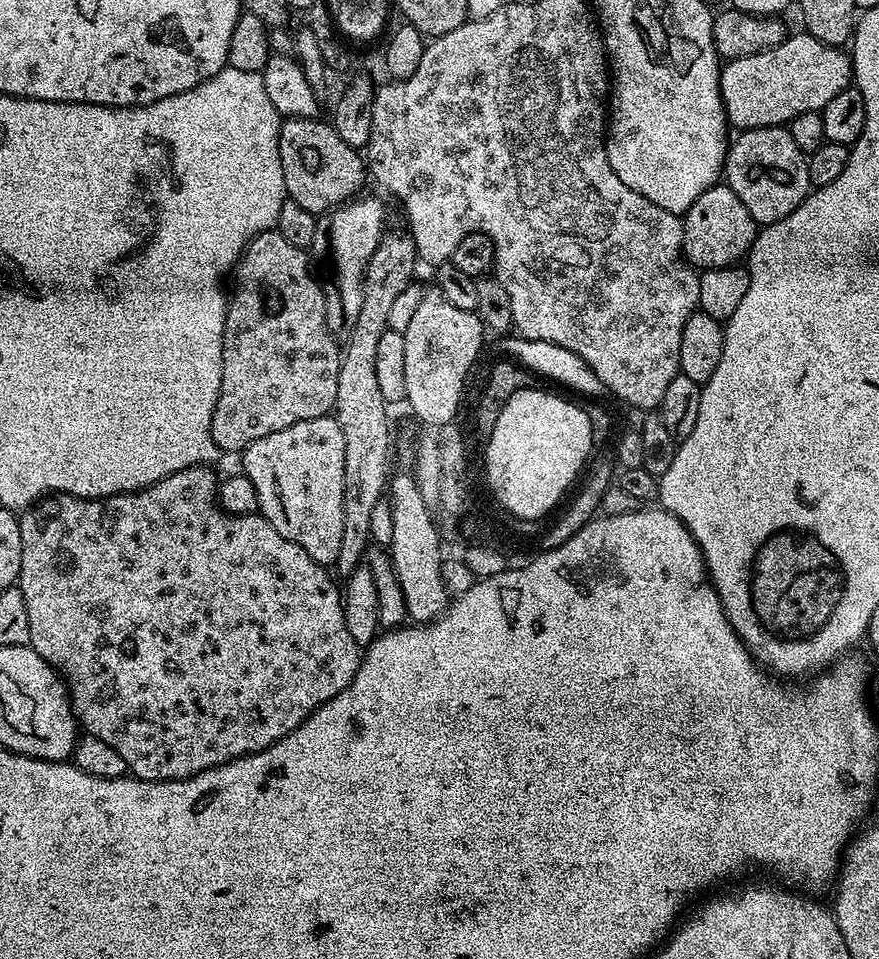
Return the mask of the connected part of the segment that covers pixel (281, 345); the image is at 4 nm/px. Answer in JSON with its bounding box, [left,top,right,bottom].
[212,232,342,454]

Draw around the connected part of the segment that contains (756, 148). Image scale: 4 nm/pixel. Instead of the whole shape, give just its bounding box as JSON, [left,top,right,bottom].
[723,126,812,226]

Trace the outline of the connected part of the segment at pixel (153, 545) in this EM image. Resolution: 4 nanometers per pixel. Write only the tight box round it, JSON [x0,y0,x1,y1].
[18,466,362,782]

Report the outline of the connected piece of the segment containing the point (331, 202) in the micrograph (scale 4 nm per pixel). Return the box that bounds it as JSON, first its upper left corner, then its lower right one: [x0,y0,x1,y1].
[278,119,366,214]

